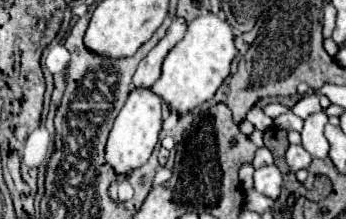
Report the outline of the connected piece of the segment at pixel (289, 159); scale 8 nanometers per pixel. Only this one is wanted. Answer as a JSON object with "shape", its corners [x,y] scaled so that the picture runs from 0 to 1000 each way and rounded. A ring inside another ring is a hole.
{"shape":[[[838,662],[832,671],[827,689],[827,744],[838,753],[844,781],[890,763],[896,735],[902,735],[902,717],[896,717],[896,699],[873,662]]]}

